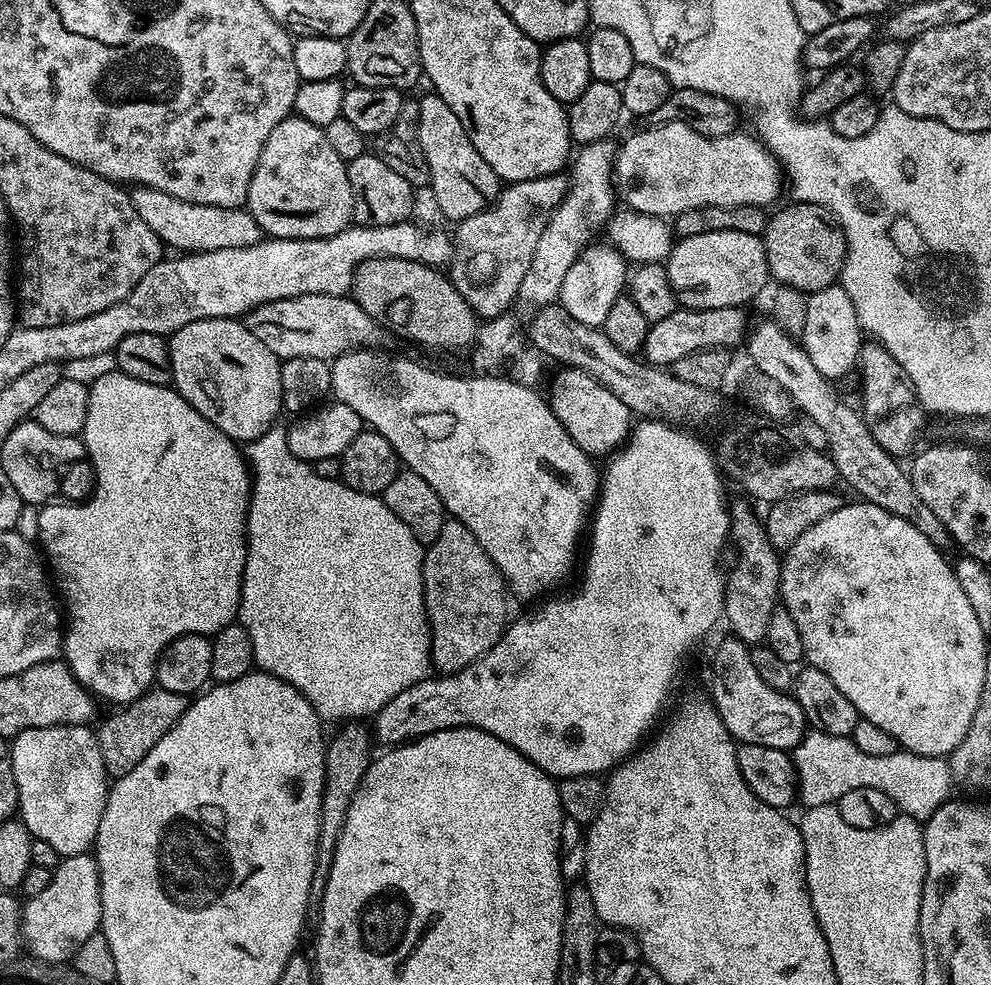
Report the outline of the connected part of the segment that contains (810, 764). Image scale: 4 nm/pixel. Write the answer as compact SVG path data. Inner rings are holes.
M815 730L801 735L800 742L794 749L794 763L798 781L798 800L804 808L835 804L842 798L842 794L846 794L846 790L873 788L882 790L882 794L886 794L886 798L894 801L903 815L926 822L942 805L948 803L950 799L948 791L953 791L954 788L952 771L948 769L947 759L938 756L919 756L903 750L898 750L894 754L886 754L882 758L874 758L872 754L862 754L862 750L858 750L858 746L854 746L854 742L849 737L835 736Z

